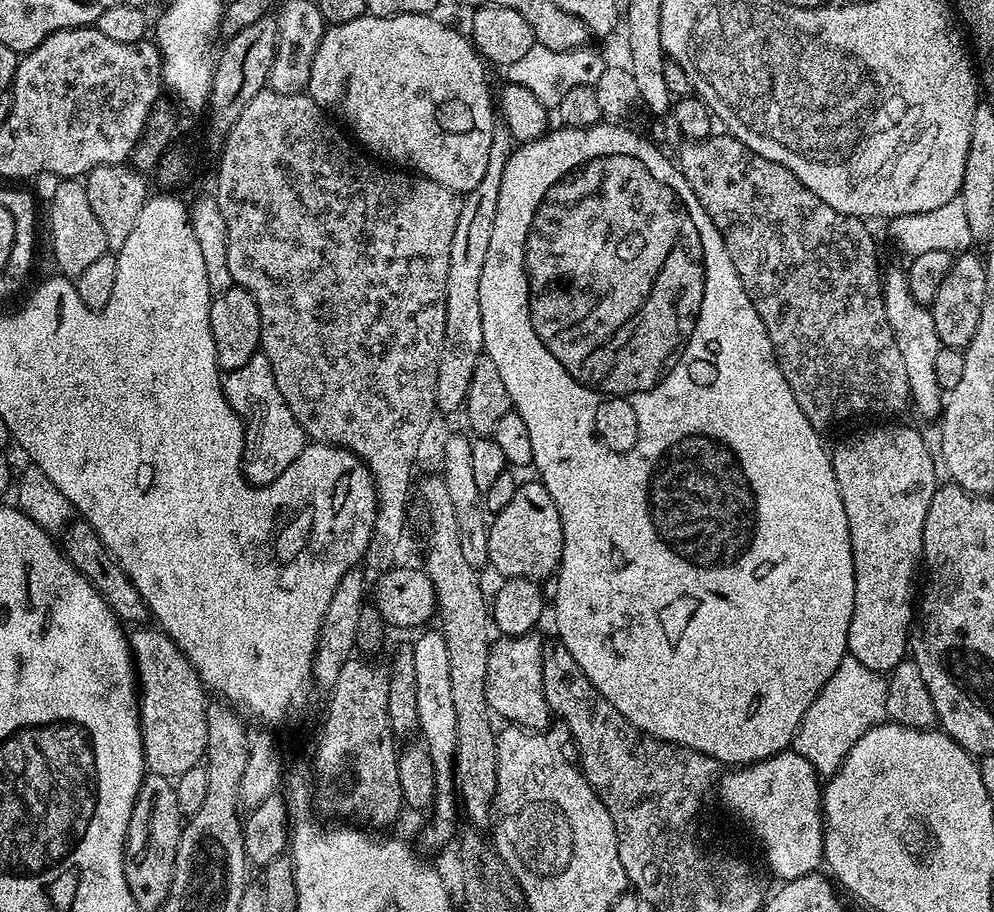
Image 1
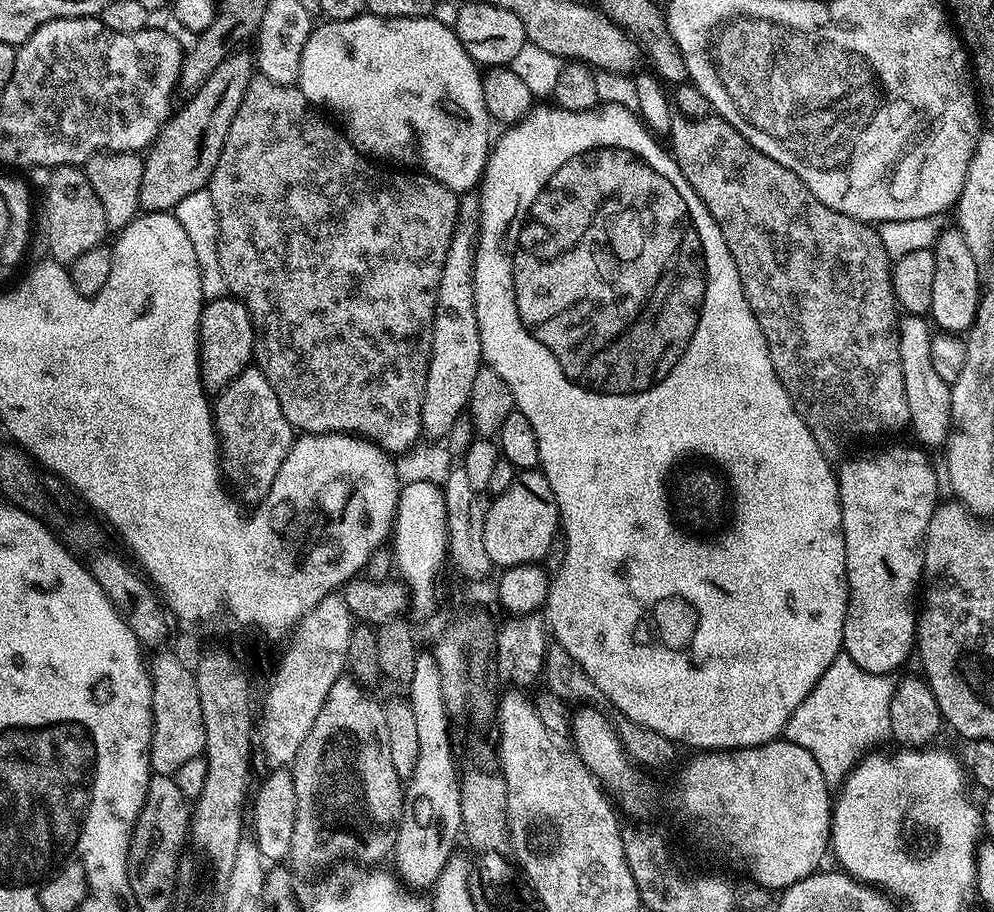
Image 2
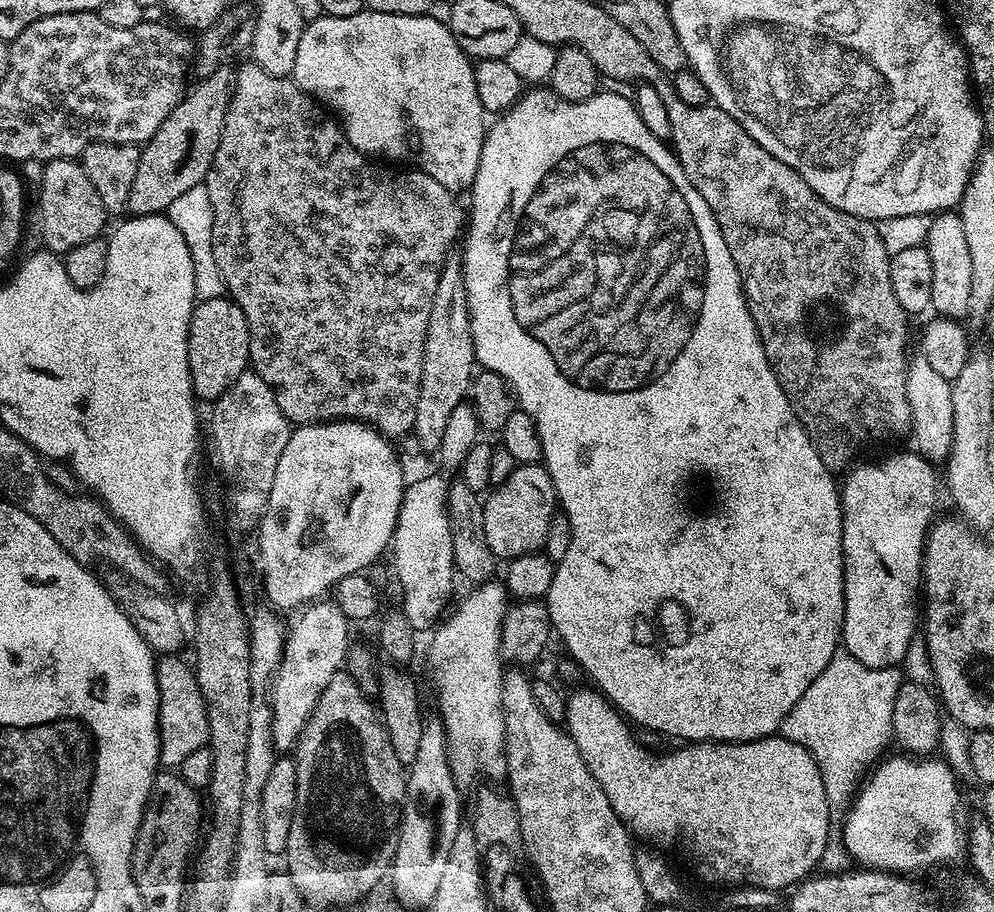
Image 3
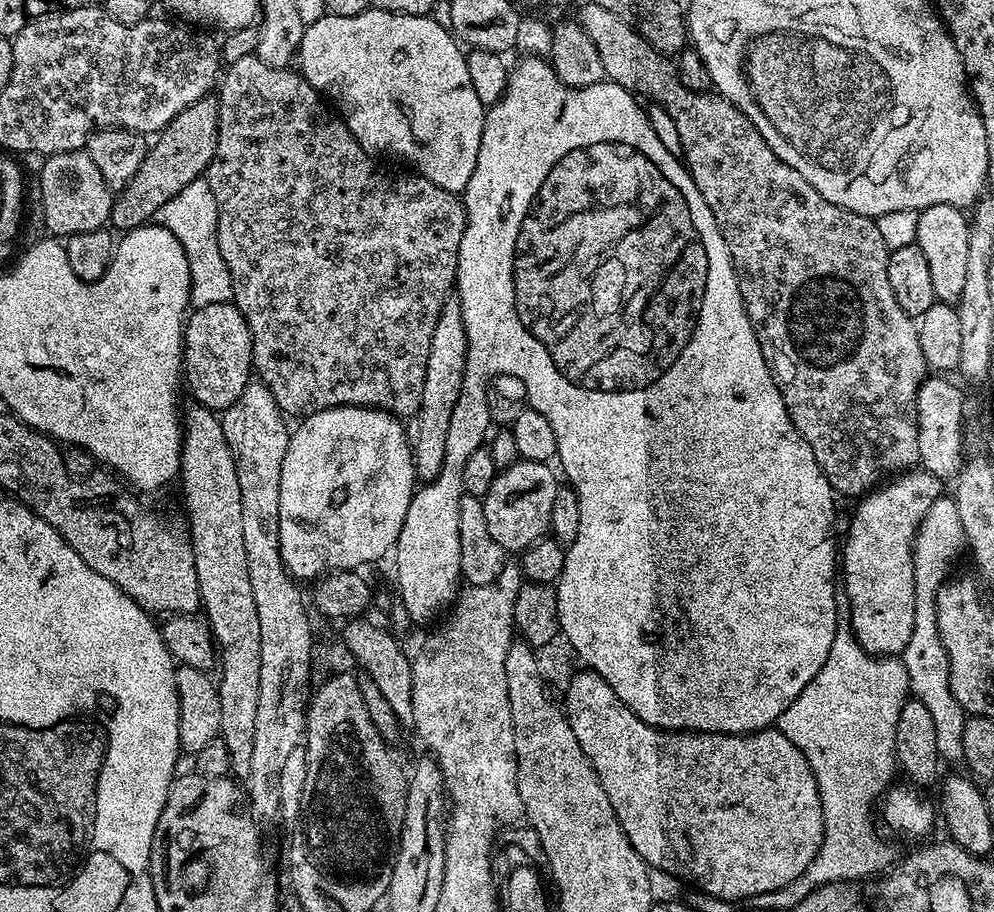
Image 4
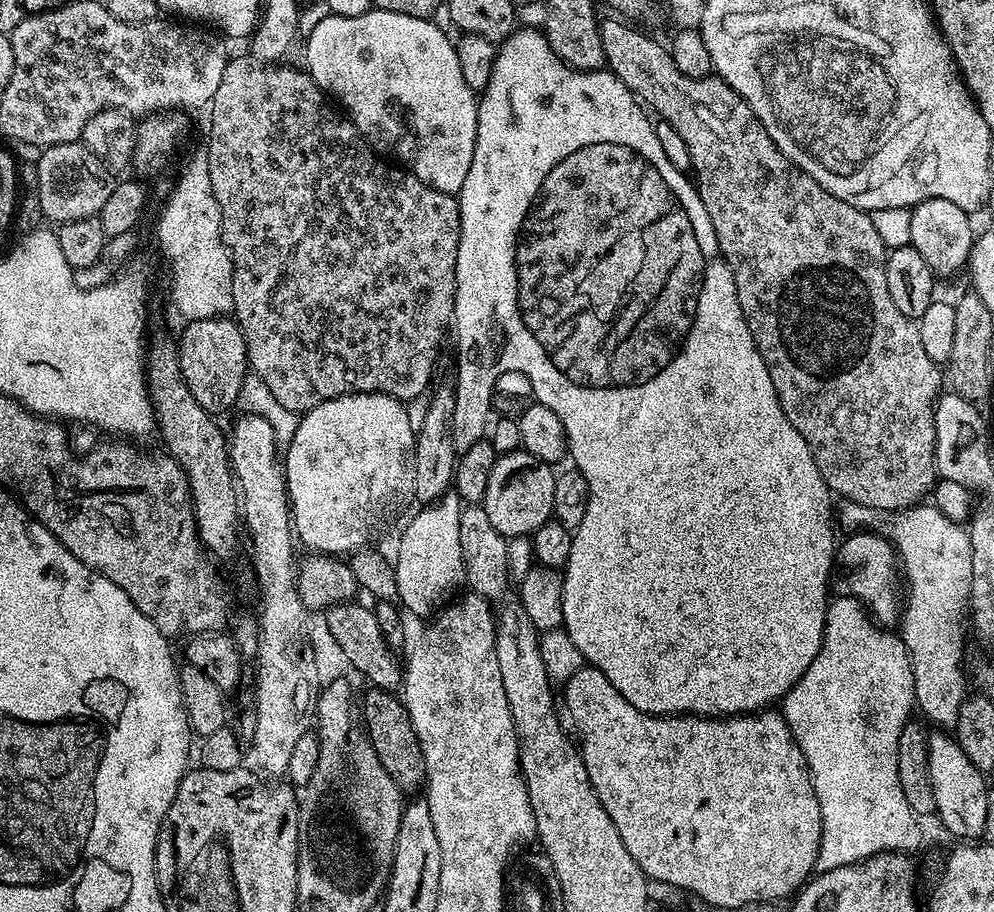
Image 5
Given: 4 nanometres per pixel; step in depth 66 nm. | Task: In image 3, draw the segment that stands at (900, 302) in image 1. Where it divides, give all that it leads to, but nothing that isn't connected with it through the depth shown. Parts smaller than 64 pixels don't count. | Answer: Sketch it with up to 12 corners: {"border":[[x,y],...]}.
{"border":[[908,361],[910,440],[929,464],[952,450],[952,381]]}

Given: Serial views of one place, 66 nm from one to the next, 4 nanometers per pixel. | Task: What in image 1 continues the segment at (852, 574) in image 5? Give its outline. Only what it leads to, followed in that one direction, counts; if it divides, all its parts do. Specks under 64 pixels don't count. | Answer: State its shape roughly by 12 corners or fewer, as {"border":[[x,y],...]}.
{"border":[[900,422],[831,449],[854,554],[848,651],[906,658],[938,481]]}

